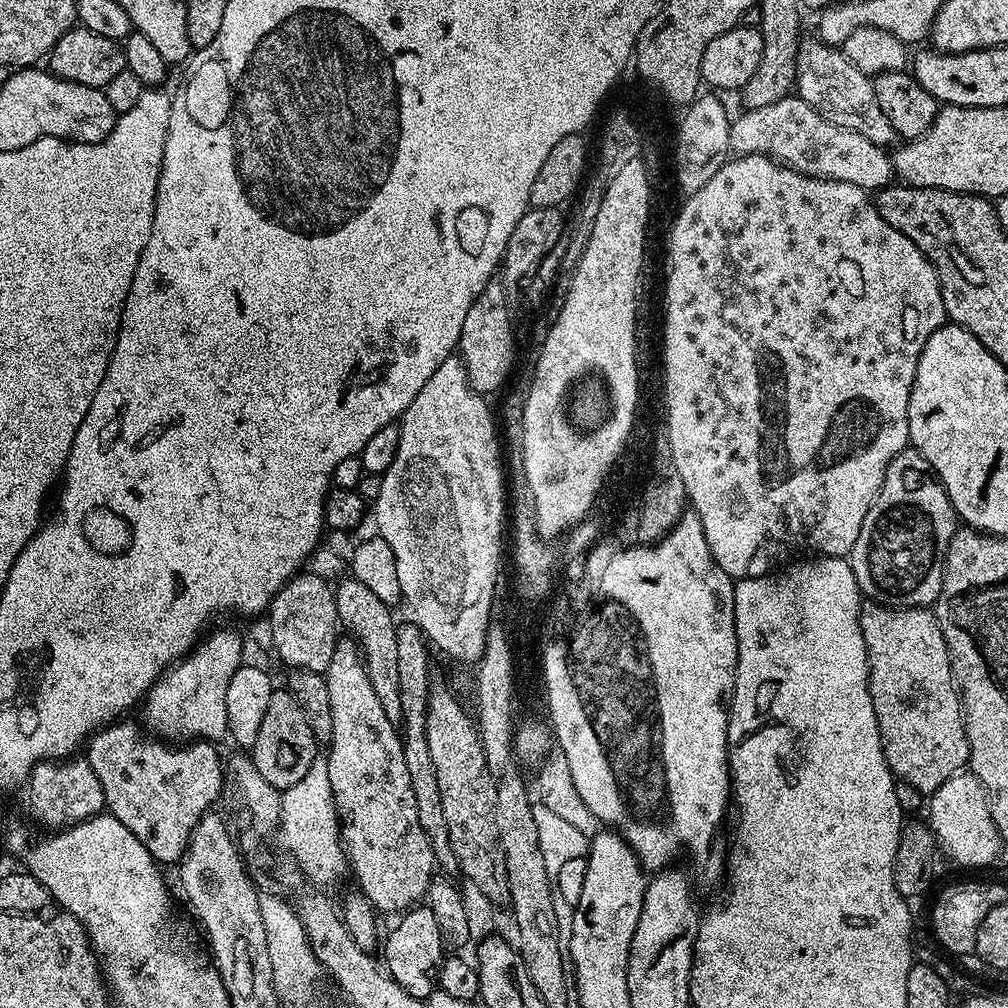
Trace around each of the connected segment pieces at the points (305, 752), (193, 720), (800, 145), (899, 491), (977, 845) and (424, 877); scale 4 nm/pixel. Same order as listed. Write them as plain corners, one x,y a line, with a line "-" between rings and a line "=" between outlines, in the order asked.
287,690
273,691
270,704
263,715
262,726
258,729
250,755
254,766
258,766
258,774
270,782
270,786
286,789
302,782
302,774
310,770
310,766
318,758
318,741
310,730
310,722
306,722
306,714
292,693
=
240,632
205,635
202,643
183,660
173,664
148,691
147,731
165,742
220,742
220,739
225,739
229,735
227,687
242,665
244,646
=
796,94
784,96
770,106
745,109
742,115
731,121
730,146
739,155
768,155
799,172
804,172
807,176
821,176
823,180
850,182
865,190
886,188
894,180
892,157
881,145
870,142
870,138
862,138
862,134
854,130
830,122
=
905,450
896,455
888,463
888,469
884,475
884,485
880,487
880,493
876,495
876,500
870,506
870,510
866,514
866,518
862,522
862,530
858,542
854,542
850,553
850,563
854,570
854,578
858,582
861,593
869,601
877,604
885,604
887,608
928,608
935,605
938,594
942,590
942,578
944,577
944,559
948,554
948,547
954,538
958,527
958,517
950,498
946,494
946,490
941,486
940,480
936,477
935,472
932,471
930,462
926,462
926,458
922,458
922,454
918,454
914,450
=
971,770
956,772
936,792
926,800
927,823
936,833
943,851
952,855
956,864
973,864
984,868
987,864
997,863
1002,851
1000,832
992,817
992,805
988,802
988,792
982,782
=
337,639
334,658
330,658
330,666
323,677
330,690
330,714
334,714
334,730
330,741
332,749
326,753
326,759
332,800
336,804
336,815
340,822
340,843
344,846
350,872
356,875
360,883
357,884
359,891
363,892
377,913
400,914
425,899
428,885
438,868
431,842
419,825
418,805
414,790
411,789
406,758
403,757
402,736
397,725
386,718
374,695
370,674
366,672
364,657
360,655
355,640

